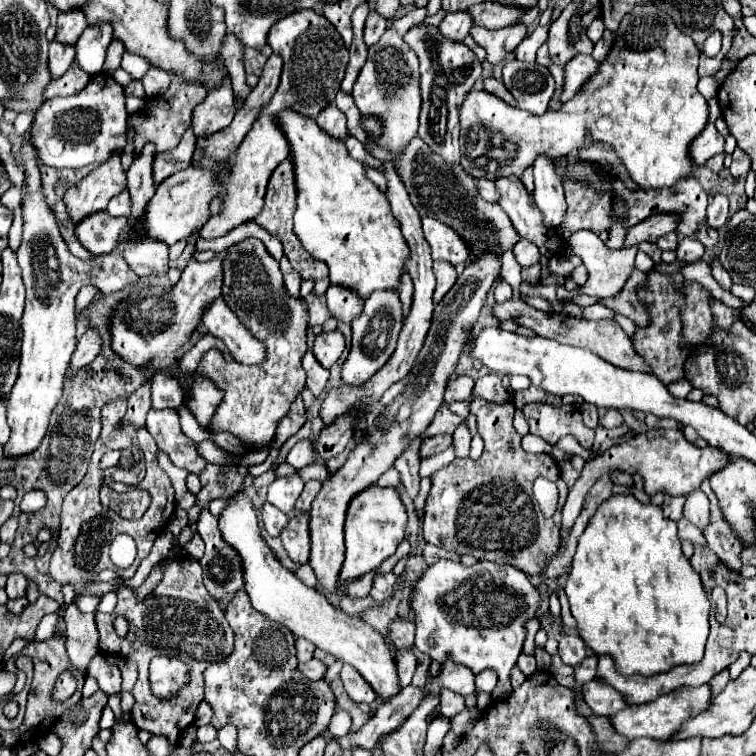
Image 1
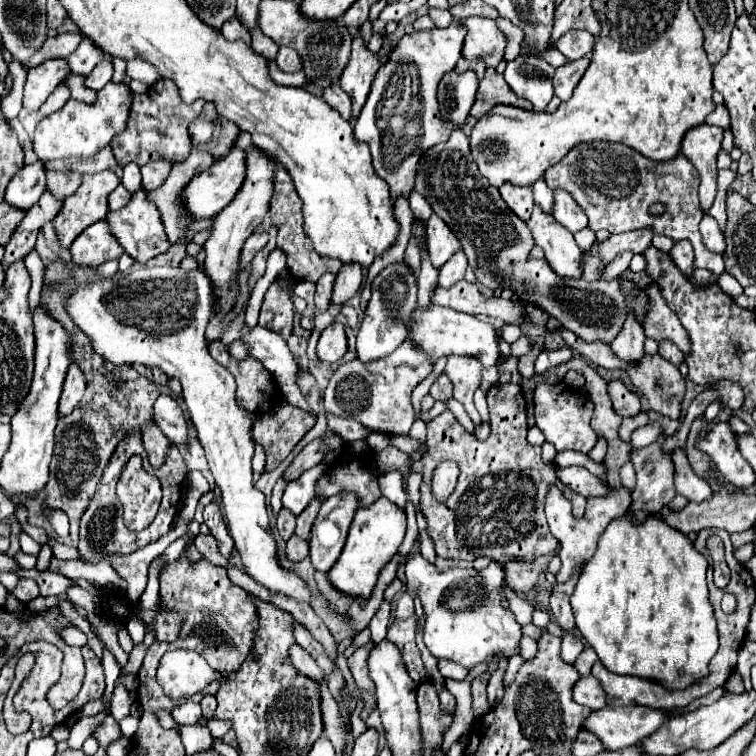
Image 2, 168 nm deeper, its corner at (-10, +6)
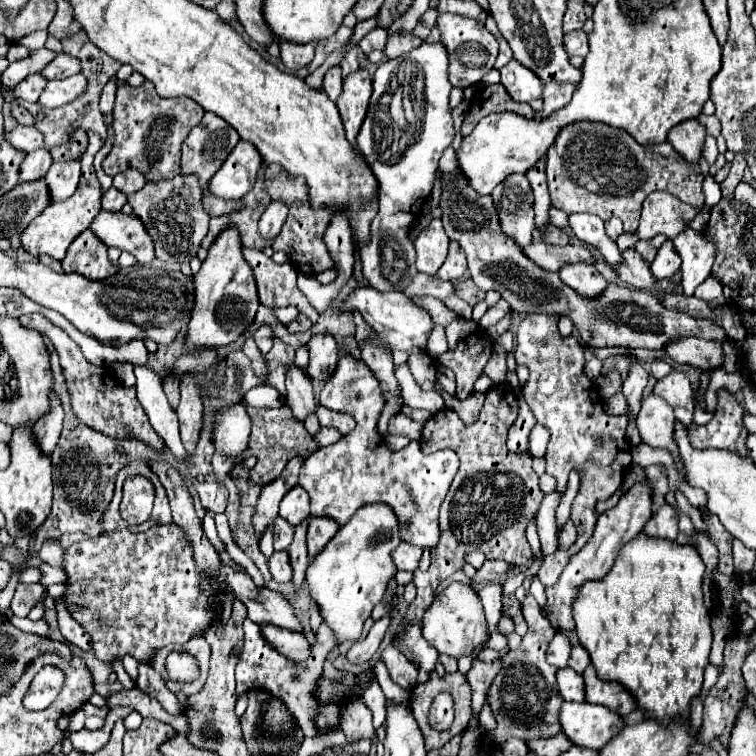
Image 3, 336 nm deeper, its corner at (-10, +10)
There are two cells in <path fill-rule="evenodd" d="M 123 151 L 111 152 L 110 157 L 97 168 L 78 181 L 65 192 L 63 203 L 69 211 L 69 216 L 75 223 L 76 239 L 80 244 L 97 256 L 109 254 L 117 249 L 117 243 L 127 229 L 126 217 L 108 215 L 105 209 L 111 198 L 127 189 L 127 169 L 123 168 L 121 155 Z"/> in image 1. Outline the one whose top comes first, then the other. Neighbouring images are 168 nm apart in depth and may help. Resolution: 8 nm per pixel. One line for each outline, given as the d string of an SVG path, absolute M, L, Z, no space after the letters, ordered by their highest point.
M123 151L111 152L110 157L103 164L92 169L85 178L82 178L65 192L63 203L74 223L80 223L80 220L93 212L105 211L111 198L127 189L127 169L123 168L122 154Z
M107 211L93 212L80 223L75 223L76 239L97 256L109 254L117 249L117 243L127 229L126 217L114 217Z

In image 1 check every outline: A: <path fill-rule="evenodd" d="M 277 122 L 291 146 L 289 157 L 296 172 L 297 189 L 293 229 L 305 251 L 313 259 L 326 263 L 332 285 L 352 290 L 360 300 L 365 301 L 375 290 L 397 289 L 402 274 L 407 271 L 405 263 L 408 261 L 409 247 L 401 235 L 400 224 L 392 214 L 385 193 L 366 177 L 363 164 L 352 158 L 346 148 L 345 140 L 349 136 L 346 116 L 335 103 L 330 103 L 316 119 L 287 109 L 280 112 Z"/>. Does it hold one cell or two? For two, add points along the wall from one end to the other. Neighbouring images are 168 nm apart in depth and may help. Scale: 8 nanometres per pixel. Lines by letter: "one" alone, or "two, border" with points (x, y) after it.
A: two, border (316, 119), (316, 123), (324, 131), (344, 141)

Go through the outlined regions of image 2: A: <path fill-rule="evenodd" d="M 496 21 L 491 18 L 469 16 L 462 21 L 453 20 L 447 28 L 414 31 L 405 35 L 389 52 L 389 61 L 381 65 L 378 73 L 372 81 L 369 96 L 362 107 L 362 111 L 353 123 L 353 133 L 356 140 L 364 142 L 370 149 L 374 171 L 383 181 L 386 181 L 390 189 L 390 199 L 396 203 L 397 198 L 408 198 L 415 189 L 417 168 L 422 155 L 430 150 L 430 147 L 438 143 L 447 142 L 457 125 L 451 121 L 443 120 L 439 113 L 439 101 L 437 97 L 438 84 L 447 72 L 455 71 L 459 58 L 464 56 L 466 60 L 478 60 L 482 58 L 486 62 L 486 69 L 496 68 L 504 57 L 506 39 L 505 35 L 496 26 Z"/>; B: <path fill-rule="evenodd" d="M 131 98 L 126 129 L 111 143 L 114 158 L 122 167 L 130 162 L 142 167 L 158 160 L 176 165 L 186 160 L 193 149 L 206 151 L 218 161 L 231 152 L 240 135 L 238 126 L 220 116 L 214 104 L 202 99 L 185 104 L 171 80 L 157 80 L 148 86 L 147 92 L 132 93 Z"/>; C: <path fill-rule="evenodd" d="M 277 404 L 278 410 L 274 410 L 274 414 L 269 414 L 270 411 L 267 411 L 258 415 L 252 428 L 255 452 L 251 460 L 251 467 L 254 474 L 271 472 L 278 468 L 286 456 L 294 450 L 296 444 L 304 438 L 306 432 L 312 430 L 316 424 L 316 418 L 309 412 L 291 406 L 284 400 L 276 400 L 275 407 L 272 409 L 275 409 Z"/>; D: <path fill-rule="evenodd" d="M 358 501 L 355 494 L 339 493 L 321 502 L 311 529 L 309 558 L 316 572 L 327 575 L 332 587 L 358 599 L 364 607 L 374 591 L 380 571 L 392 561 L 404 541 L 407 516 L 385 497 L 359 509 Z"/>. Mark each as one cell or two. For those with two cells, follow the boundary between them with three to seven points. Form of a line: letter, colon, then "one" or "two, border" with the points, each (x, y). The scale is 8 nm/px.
A: two, border (461, 21), (466, 30), (461, 46), (461, 55)
B: two, border (205, 101), (201, 112), (188, 125), (188, 134), (193, 148)
C: two, border (255, 444), (257, 443), (260, 446), (265, 455), (263, 472)
D: two, border (357, 509), (351, 519), (341, 552), (327, 574)

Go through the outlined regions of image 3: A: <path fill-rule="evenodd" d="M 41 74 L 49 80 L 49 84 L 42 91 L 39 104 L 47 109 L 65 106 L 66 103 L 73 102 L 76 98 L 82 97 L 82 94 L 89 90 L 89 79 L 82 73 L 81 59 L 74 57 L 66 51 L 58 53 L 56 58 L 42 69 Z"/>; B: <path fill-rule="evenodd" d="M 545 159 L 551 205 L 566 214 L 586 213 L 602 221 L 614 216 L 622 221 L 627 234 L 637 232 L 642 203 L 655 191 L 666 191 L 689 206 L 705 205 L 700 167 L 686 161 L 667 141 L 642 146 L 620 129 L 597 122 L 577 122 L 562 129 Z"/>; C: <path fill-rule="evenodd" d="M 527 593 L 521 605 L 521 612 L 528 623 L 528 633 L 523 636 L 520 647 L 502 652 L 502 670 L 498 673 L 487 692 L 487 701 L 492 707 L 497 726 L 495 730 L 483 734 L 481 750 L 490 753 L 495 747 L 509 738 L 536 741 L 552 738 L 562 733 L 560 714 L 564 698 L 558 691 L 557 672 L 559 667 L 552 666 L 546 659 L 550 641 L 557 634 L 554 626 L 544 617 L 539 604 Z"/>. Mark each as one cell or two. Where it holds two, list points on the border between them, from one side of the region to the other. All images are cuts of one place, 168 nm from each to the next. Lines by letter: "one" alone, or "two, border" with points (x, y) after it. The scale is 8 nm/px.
A: two, border (81, 73), (73, 73), (65, 78), (54, 78), (49, 81)
B: one
C: one

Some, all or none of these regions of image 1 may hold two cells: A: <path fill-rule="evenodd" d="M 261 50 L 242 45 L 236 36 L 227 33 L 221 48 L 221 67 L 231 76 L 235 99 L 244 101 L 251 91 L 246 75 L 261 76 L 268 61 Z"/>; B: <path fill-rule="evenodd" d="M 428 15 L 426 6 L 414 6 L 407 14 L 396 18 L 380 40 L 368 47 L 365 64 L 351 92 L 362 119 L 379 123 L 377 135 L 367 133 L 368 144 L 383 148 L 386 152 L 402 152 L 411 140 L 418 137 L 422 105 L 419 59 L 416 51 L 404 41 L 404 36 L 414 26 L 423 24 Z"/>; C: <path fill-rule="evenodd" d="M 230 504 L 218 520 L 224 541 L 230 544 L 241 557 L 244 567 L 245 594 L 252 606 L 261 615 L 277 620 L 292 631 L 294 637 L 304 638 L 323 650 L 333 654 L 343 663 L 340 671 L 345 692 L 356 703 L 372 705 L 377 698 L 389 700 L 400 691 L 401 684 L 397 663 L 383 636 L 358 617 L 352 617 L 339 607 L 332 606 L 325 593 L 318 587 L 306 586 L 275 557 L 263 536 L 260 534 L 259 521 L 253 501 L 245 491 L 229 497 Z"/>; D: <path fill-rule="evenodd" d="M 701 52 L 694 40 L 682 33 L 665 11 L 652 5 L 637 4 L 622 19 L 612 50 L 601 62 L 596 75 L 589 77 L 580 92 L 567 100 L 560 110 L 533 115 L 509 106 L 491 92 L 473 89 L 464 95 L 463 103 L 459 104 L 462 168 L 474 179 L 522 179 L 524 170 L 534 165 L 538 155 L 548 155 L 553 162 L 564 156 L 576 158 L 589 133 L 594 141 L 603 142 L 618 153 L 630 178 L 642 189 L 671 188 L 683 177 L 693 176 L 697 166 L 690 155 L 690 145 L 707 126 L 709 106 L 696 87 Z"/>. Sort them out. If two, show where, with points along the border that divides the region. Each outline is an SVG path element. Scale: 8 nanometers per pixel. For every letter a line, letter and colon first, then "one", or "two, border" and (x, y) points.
A: two, border (243, 45), (242, 64), (247, 74)
B: one
C: two, border (343, 664), (348, 663), (351, 665), (378, 697)
D: one

